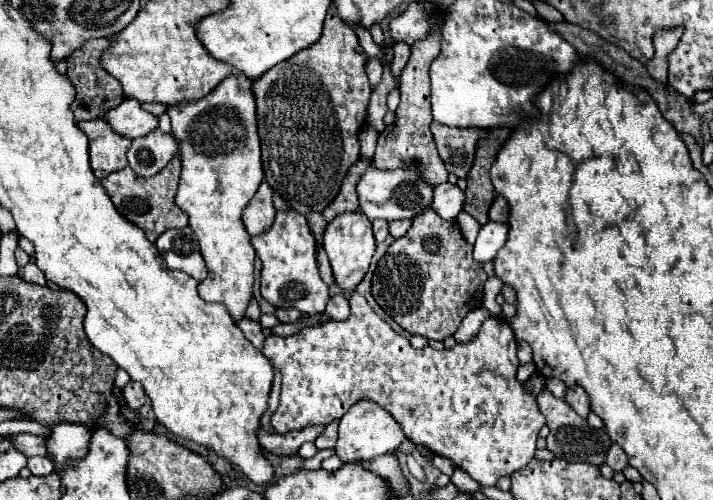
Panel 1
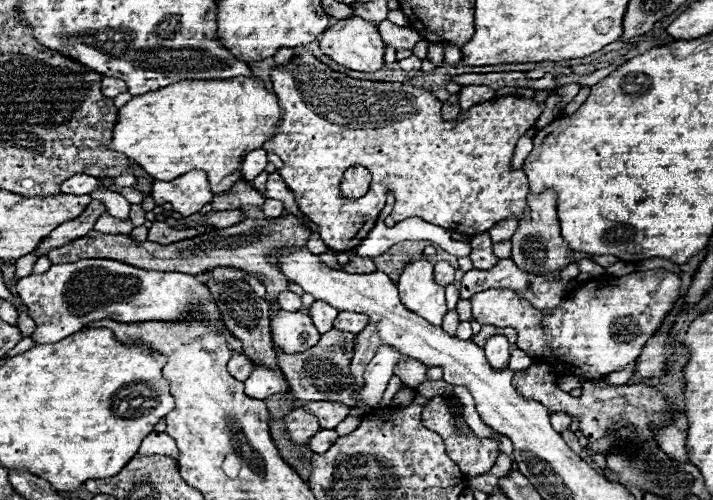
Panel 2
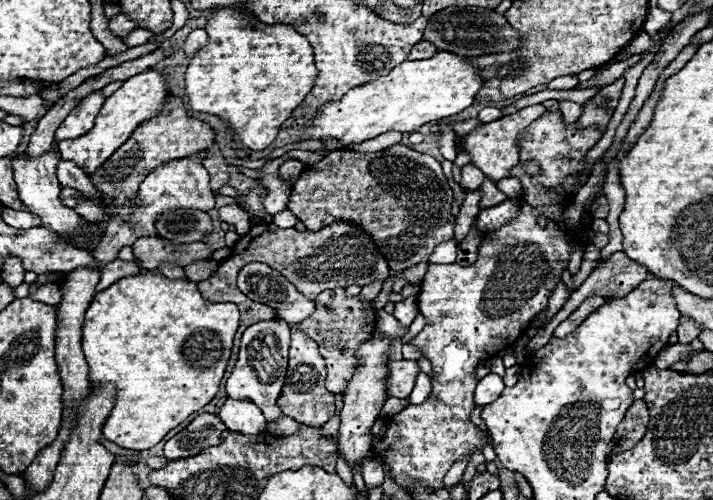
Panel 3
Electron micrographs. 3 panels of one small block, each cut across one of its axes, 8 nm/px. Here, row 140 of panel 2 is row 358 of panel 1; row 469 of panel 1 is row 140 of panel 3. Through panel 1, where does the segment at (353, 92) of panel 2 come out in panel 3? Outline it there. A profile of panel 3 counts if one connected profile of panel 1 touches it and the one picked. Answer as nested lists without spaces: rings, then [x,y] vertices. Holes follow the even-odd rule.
[[[534,104],[534,106],[528,106],[528,108],[522,108],[522,110],[514,112],[510,116],[502,116],[502,118],[498,118],[494,122],[482,124],[476,130],[464,134],[460,146],[470,156],[470,164],[480,168],[488,180],[500,182],[502,178],[508,178],[510,176],[510,168],[514,168],[518,164],[518,158],[520,158],[520,136],[544,112],[548,112],[548,110],[542,104]]]

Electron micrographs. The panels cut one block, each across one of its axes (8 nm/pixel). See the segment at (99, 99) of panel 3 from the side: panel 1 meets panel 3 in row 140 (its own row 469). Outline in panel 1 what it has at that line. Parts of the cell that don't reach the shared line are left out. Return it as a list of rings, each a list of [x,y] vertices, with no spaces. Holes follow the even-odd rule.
[[[58,424],[48,438],[48,448],[52,454],[52,462],[56,470],[62,470],[62,464],[74,456],[86,456],[86,446],[90,442],[90,428],[84,424]]]

